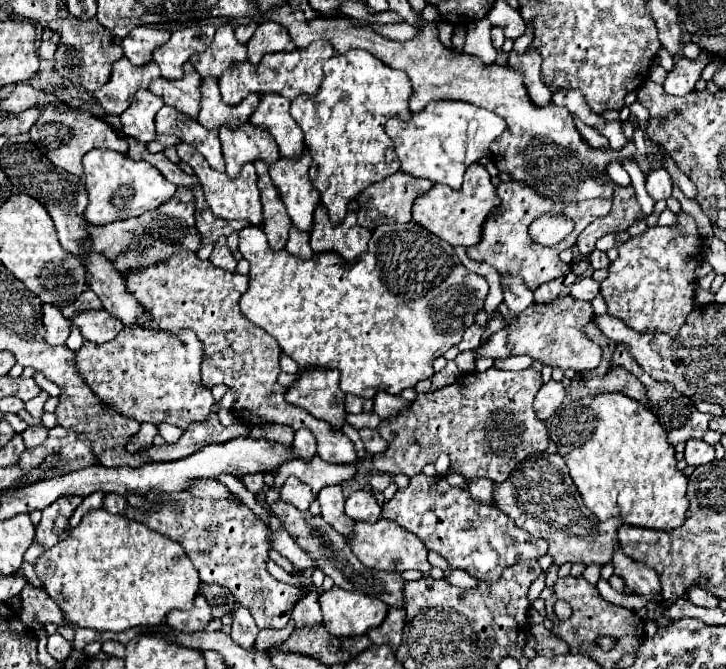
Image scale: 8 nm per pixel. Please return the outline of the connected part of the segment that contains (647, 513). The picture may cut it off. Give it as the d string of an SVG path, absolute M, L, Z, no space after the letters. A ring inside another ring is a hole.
M604 393L580 401L562 405L548 421L550 439L558 445L558 453L564 457L570 477L584 499L584 505L602 521L620 515L622 523L648 527L648 529L674 529L686 519L686 483L688 477L678 471L674 459L674 447L666 441L666 431L650 409L636 399L618 393Z

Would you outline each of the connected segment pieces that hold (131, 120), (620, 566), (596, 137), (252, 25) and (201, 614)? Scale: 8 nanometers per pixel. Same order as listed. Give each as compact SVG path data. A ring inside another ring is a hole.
M138 91L138 95L134 95L134 103L130 103L130 107L120 115L122 133L142 143L154 141L154 115L162 105L162 99L158 99L158 95L152 95L152 91Z
M620 549L616 551L612 563L614 573L620 575L636 595L646 597L646 601L656 601L656 597L660 597L660 579L654 569L634 563L630 557L622 555Z
M576 119L576 129L580 131L580 135L582 135L592 147L608 147L608 141L606 141L598 131L594 131L592 127L584 125L584 123L578 121L578 119Z
M248 21L248 23L238 25L238 27L236 27L236 39L238 39L240 43L248 43L248 39L250 39L252 33L256 31L256 27L258 27L256 21Z
M196 595L194 599L194 607L188 609L188 611L180 611L180 609L174 609L166 615L166 623L178 631L202 631L206 629L208 621L212 619L210 615L210 605L206 603L204 595Z

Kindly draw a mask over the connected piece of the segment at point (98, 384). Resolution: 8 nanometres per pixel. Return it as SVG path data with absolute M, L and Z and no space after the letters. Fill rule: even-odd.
M126 327L116 339L96 345L84 341L80 351L76 353L78 371L90 389L106 403L114 405L122 415L132 417L136 421L148 421L152 425L170 423L186 431L192 421L206 421L214 397L208 387L200 383L200 361L202 361L202 343L194 335L194 331L182 331L182 335L168 335L166 331L146 331L142 327Z

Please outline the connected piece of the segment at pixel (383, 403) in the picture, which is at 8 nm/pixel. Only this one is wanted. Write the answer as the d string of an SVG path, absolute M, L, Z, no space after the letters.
M378 393L374 397L374 411L380 415L380 417L390 417L402 409L406 409L410 403L408 401L402 401L400 397L396 395L390 395L390 393Z

